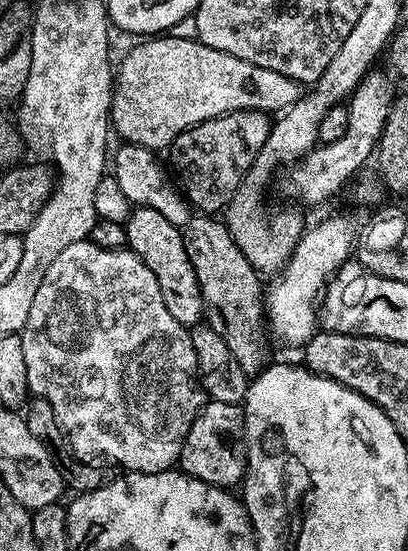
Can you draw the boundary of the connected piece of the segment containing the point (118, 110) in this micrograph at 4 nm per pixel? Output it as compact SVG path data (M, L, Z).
M174 35L143 39L123 58L119 68L117 65L110 122L123 141L151 150L166 150L181 132L205 120L247 110L278 114L300 99L298 81L212 50L212 46L204 46L197 38L185 40Z

